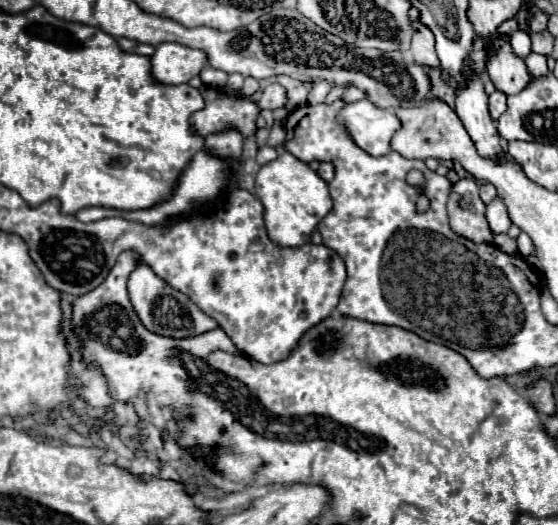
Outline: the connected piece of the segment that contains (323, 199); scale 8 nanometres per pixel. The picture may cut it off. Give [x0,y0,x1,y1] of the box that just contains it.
[256,151,332,247]

